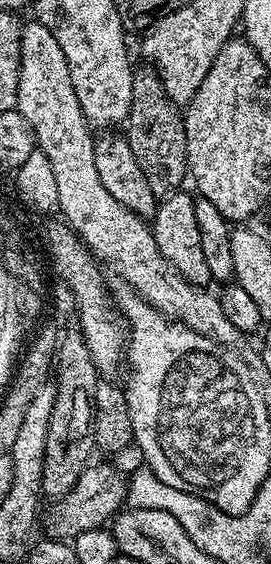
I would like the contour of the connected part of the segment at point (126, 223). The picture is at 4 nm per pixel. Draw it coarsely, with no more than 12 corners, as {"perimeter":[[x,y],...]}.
{"perimeter":[[22,28],[16,108],[61,217],[167,318],[237,347],[217,297],[100,184],[64,48]]}

